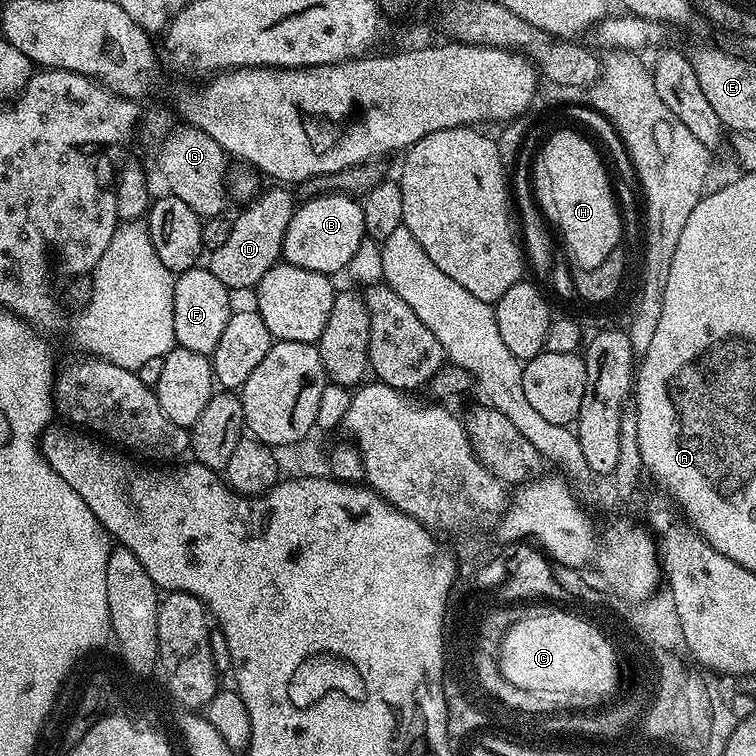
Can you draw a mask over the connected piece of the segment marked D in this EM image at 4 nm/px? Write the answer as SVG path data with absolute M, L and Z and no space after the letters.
M268 186L268 188L259 193L255 197L254 202L247 205L245 212L240 212L234 216L232 220L232 229L228 240L223 246L218 246L218 250L208 252L206 256L206 267L214 274L214 278L218 278L218 282L222 282L230 290L236 288L255 289L262 277L277 264L281 259L280 251L282 250L282 242L286 238L286 226L290 226L290 218L296 213L298 200L291 196L289 189L284 186Z

